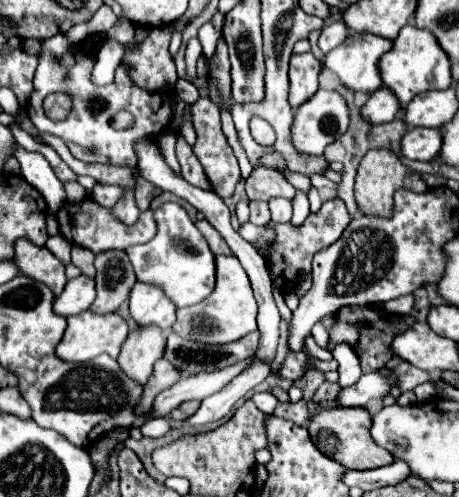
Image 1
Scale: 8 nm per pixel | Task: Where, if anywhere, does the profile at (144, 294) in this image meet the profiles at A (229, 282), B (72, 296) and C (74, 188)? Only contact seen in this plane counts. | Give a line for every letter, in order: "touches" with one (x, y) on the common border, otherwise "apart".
A: touches (175, 319)
B: apart
C: apart

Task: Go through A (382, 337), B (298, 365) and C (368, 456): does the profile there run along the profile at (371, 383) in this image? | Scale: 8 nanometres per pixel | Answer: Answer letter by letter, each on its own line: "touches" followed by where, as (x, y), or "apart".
A: touches (369, 372)
B: apart
C: touches (351, 406)

